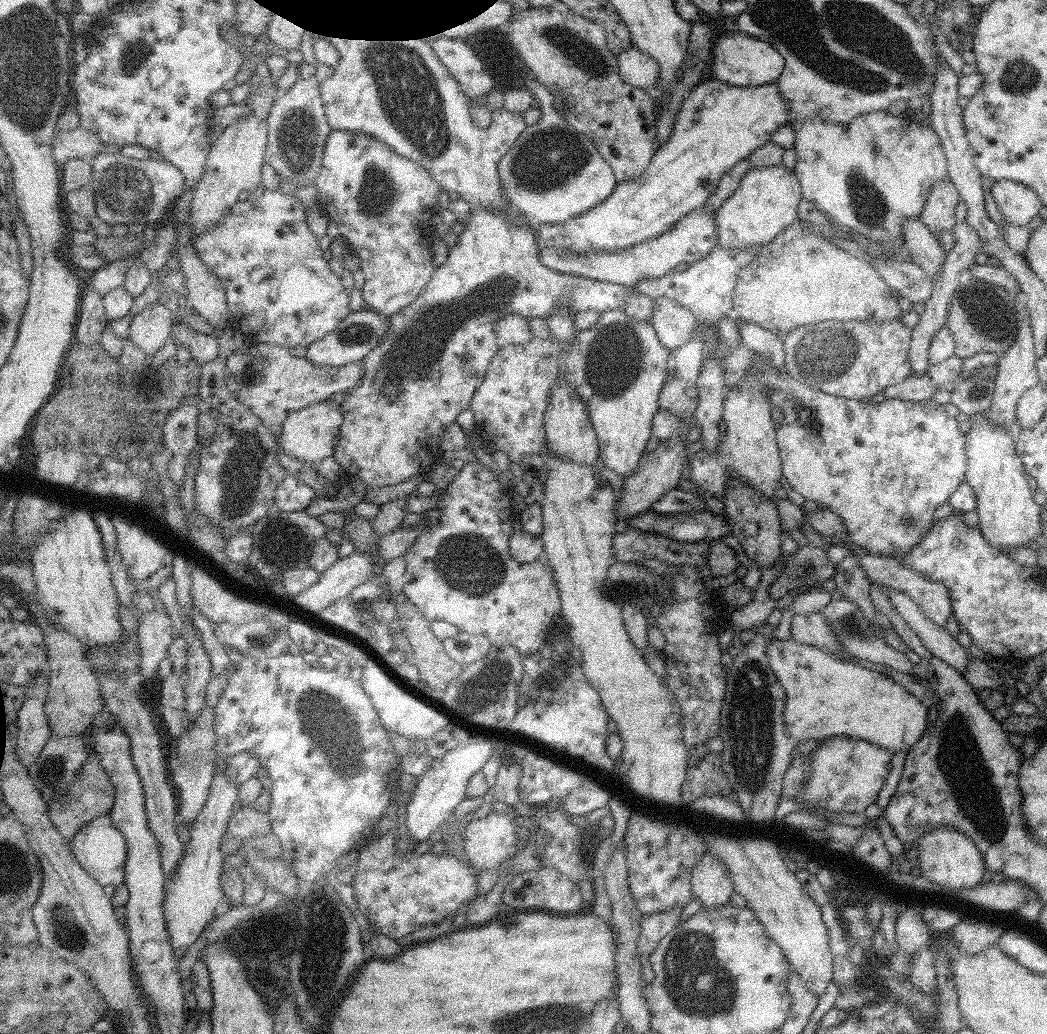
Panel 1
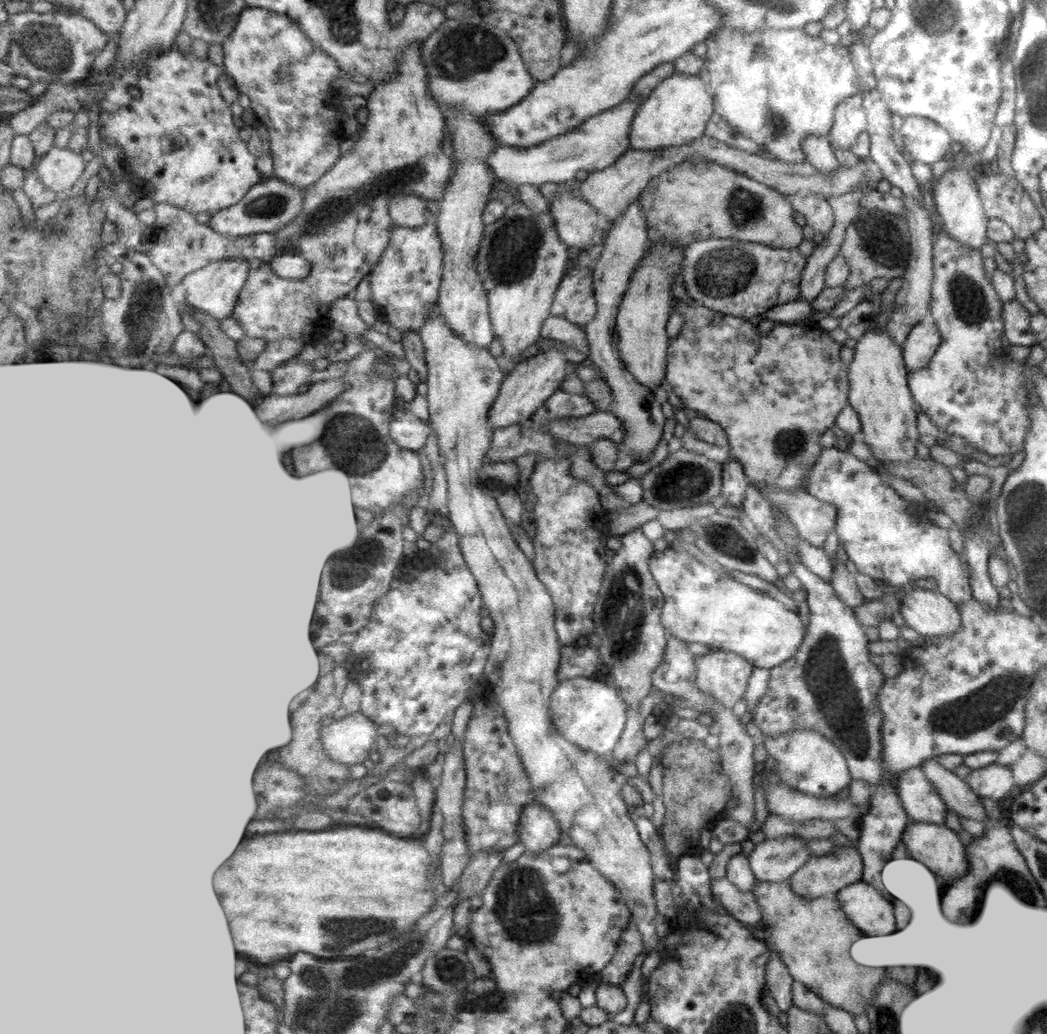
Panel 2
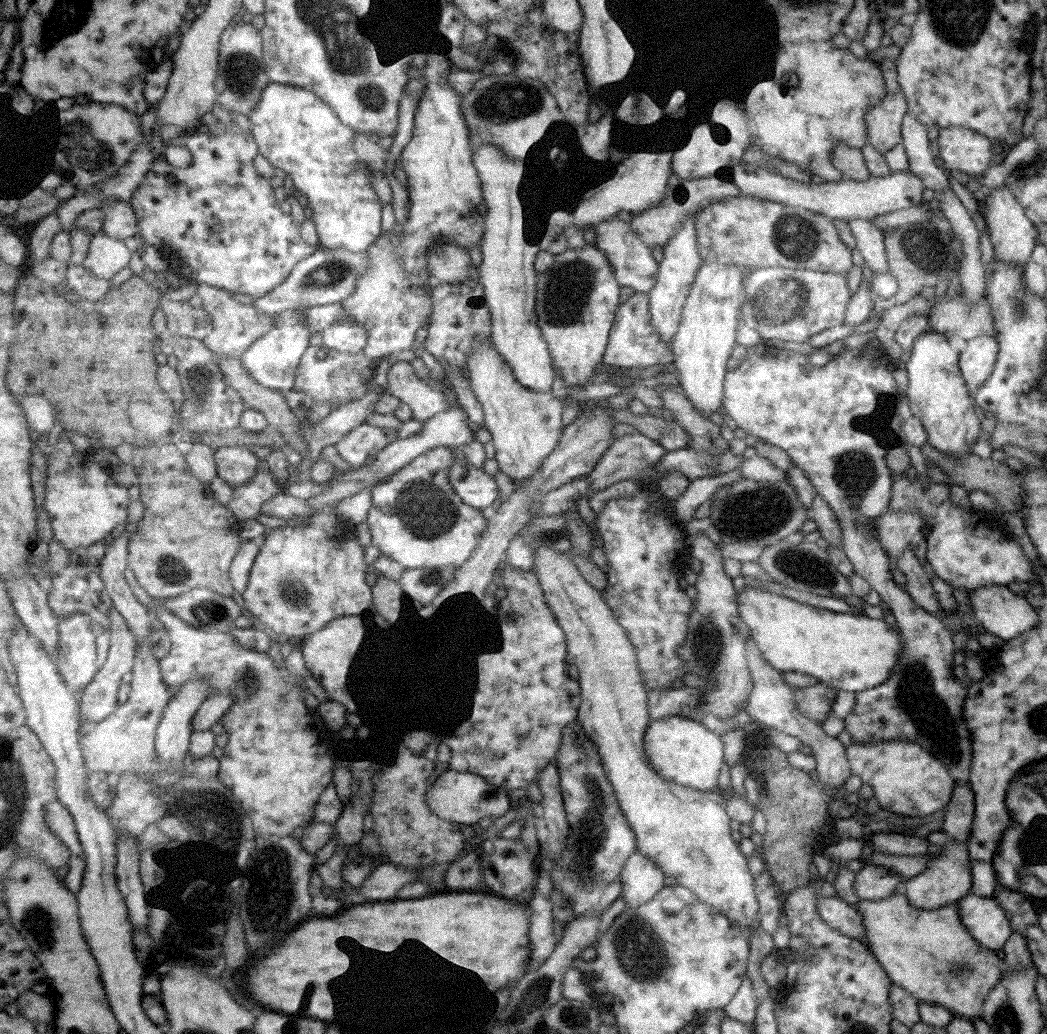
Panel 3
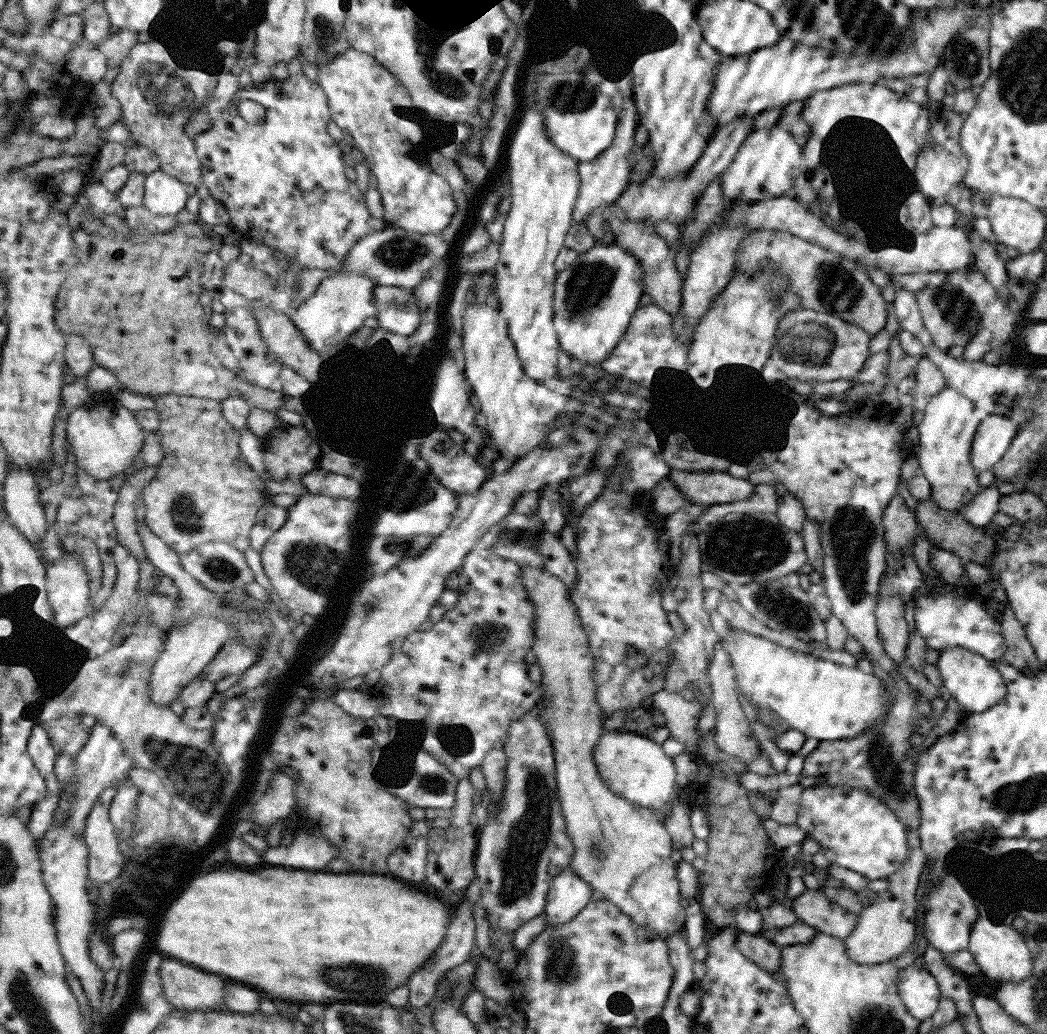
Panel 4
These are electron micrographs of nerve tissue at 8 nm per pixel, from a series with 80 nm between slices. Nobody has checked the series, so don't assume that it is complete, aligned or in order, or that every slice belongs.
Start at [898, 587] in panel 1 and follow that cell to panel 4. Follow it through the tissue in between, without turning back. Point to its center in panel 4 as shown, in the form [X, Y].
[903, 583]

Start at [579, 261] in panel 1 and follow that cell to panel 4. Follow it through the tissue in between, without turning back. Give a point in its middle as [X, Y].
[674, 202]

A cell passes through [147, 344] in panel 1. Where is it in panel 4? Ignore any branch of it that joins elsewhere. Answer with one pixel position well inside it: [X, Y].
[165, 196]

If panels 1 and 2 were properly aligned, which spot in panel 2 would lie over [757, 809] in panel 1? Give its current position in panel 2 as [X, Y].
[627, 695]

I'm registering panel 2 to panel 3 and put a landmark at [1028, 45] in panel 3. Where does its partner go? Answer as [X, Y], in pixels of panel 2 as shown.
[1002, 44]

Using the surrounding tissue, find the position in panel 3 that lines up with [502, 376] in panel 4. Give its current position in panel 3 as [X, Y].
[505, 388]

